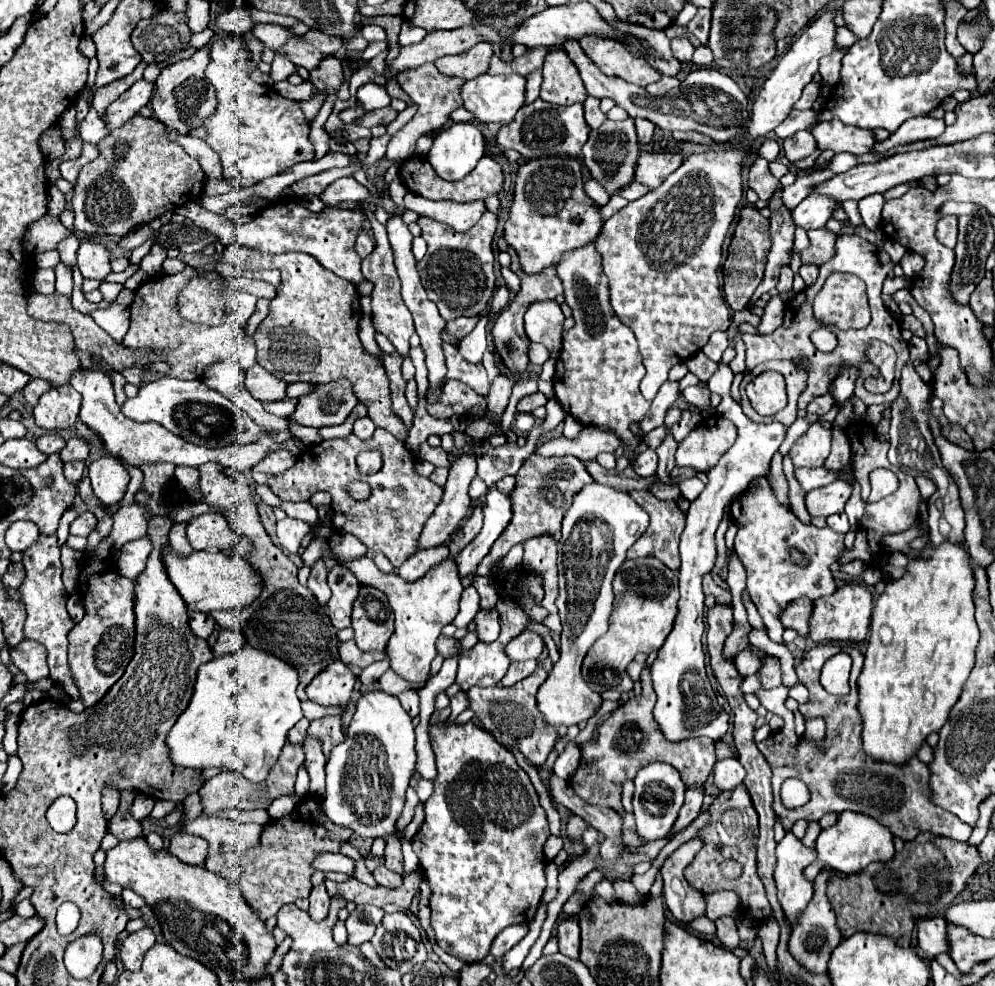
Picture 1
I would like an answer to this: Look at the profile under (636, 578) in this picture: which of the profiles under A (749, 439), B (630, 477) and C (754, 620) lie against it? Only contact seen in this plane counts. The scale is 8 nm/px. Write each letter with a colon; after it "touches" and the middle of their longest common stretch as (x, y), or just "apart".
A: touches (676, 613)
B: apart
C: apart

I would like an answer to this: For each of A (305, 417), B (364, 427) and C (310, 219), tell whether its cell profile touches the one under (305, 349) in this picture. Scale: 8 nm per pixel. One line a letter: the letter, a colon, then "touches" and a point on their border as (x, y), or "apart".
A: touches (340, 379)
B: touches (372, 420)
C: touches (296, 251)

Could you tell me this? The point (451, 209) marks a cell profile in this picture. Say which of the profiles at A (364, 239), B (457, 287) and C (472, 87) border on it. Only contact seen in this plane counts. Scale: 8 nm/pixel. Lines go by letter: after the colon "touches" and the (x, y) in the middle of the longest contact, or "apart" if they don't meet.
A: apart
B: touches (450, 225)
C: apart

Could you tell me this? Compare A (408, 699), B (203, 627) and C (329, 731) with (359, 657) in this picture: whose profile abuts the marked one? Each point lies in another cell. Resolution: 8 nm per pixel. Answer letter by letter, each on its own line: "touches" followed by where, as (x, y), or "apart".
A: apart
B: apart
C: apart

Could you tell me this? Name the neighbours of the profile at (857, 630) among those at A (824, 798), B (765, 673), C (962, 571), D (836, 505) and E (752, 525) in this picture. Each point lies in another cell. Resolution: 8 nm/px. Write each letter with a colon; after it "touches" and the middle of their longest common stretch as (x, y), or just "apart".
A: touches (821, 643)
B: apart
C: touches (870, 618)
D: apart
E: touches (827, 595)

